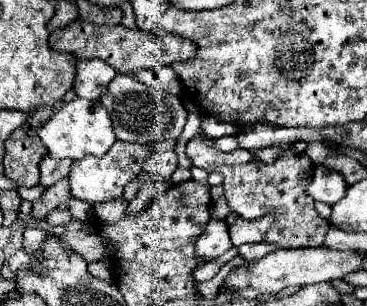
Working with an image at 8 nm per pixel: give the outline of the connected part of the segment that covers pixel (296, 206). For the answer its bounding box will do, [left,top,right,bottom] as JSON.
[187,133,329,249]

